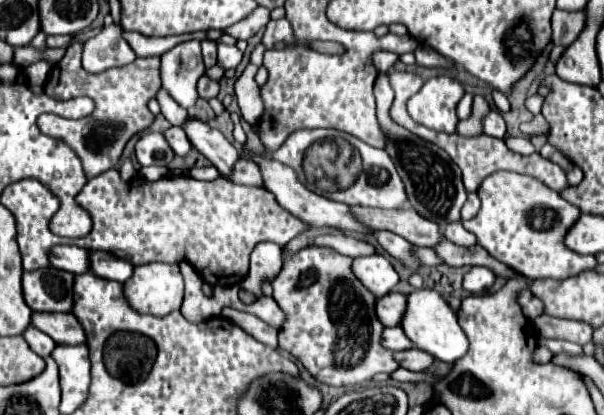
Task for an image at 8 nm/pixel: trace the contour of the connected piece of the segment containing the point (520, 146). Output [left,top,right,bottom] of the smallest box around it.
[505,137,535,155]

